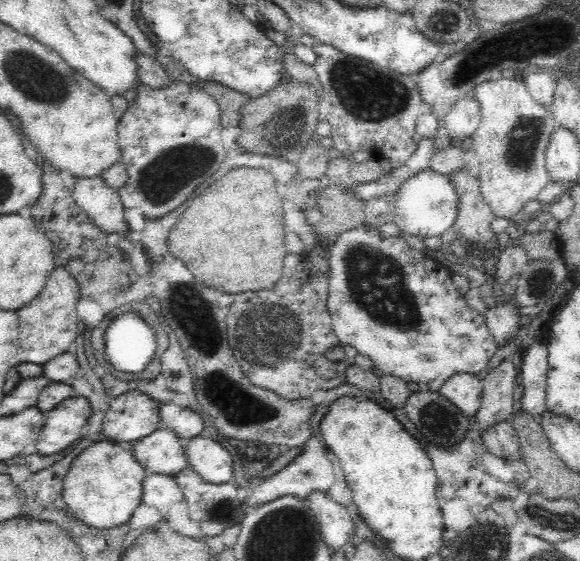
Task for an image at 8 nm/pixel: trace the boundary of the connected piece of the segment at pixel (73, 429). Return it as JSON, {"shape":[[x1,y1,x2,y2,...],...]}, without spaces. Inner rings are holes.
{"shape":[[71,396,53,410,44,413,44,425,36,440,39,454,51,456,81,439,81,428,93,414,91,403,85,397]]}

